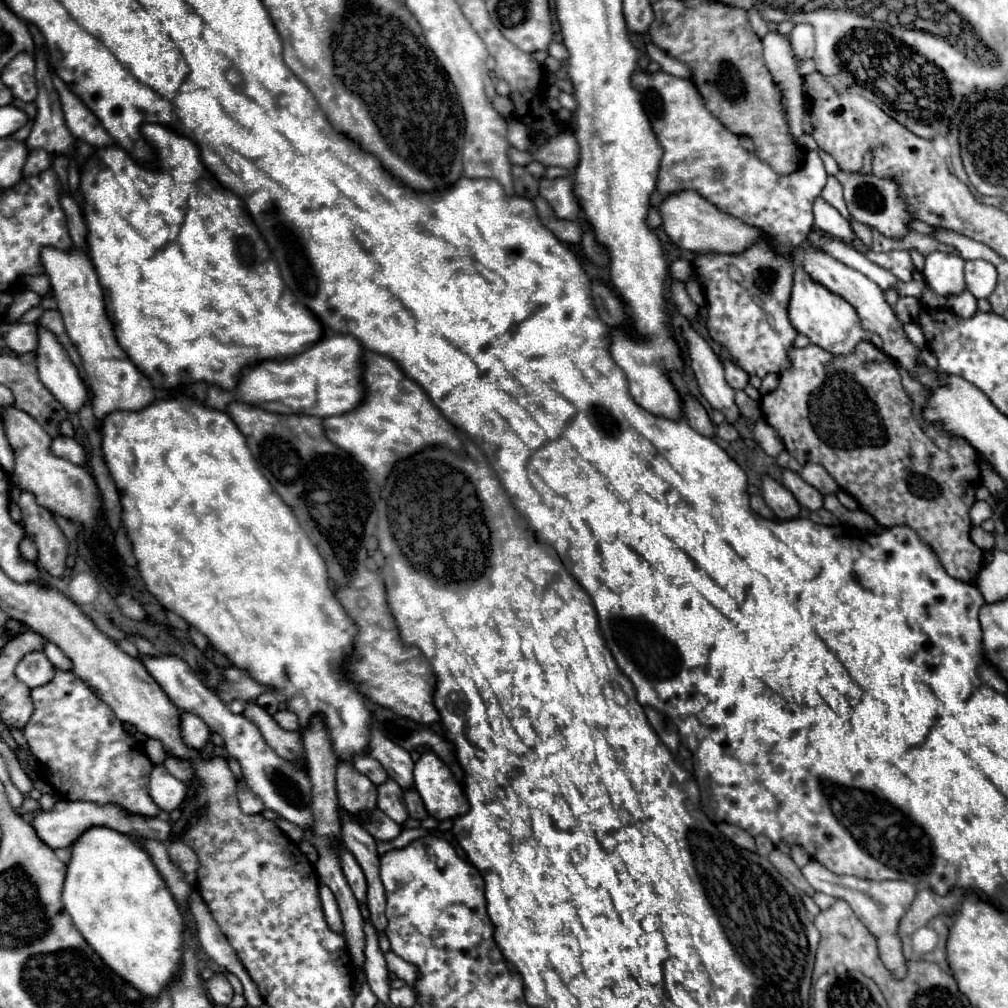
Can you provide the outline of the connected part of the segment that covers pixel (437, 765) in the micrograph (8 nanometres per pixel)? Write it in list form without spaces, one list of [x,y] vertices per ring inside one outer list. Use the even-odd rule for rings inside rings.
[[[426,751],[414,767],[416,789],[436,819],[454,819],[464,815],[470,805],[446,763],[432,751]]]

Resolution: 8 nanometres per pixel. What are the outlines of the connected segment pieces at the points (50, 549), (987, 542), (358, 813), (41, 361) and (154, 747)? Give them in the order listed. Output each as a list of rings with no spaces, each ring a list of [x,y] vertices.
[[[22,491],[20,501],[26,535],[34,539],[38,547],[38,565],[54,577],[62,577],[66,569],[68,541],[54,521],[54,515],[36,503],[30,491]]]
[[[972,527],[970,535],[972,535],[972,543],[976,543],[980,549],[992,549],[994,547],[994,537],[990,533],[986,533],[982,527]]]
[[[338,763],[336,793],[340,807],[346,807],[360,823],[364,823],[378,807],[376,785],[366,775],[358,773],[350,763]]]
[[[38,327],[38,333],[40,343],[36,355],[40,381],[48,387],[48,391],[52,391],[56,401],[60,401],[68,413],[80,411],[88,401],[88,389],[76,365],[70,361],[66,349],[58,343],[54,333],[42,327]]]
[[[148,739],[148,741],[146,741],[146,755],[150,757],[150,761],[152,761],[154,765],[164,763],[164,759],[166,759],[166,751],[164,751],[162,743],[156,741],[156,739]]]

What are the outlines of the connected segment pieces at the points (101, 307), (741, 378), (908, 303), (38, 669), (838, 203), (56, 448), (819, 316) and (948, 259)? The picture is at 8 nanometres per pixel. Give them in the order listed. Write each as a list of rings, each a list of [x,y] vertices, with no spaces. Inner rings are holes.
[[[44,247],[42,263],[44,263],[46,275],[52,281],[52,291],[58,303],[58,311],[62,313],[68,337],[72,339],[72,345],[82,357],[88,383],[94,393],[92,407],[98,423],[100,419],[104,419],[104,415],[112,411],[140,411],[152,405],[156,401],[154,387],[150,379],[138,371],[138,367],[128,359],[128,355],[124,355],[124,349],[118,345],[112,321],[108,319],[108,313],[106,313],[104,289],[98,281],[98,275],[90,257],[80,249],[66,253],[54,247]]]
[[[730,359],[722,361],[722,365],[724,365],[724,373],[726,373],[728,385],[730,385],[732,389],[744,389],[744,385],[748,383],[748,373],[742,371],[742,369],[740,369],[734,361],[730,361]]]
[[[900,297],[896,305],[896,315],[902,323],[912,323],[916,321],[916,315],[920,311],[920,299],[916,297]]]
[[[42,651],[28,653],[16,667],[16,677],[26,683],[30,689],[42,687],[52,679],[54,665],[48,661],[48,657]]]
[[[832,175],[828,177],[826,187],[822,189],[822,199],[824,199],[826,203],[830,203],[832,207],[836,207],[836,209],[840,211],[840,215],[842,215],[844,219],[848,219],[848,221],[850,221],[850,215],[848,215],[848,209],[846,209],[844,197],[842,197],[842,185],[840,185],[840,183],[838,183],[838,179],[834,179]]]
[[[62,435],[52,439],[52,453],[62,457],[62,459],[68,459],[68,461],[72,461],[76,465],[82,465],[86,461],[84,447],[78,441],[74,441],[70,437],[62,437]]]
[[[802,267],[794,269],[794,285],[788,303],[788,317],[798,333],[806,335],[812,345],[818,345],[832,355],[848,355],[860,341],[868,339],[868,331],[864,331],[854,307],[846,299],[814,283]]]
[[[928,253],[924,265],[924,279],[938,295],[958,295],[966,289],[964,283],[964,259],[952,253]]]

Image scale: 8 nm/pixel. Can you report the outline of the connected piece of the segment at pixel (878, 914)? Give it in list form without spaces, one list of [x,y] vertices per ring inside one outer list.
[[[810,861],[808,865],[802,867],[802,875],[810,883],[814,891],[822,891],[826,895],[832,895],[836,899],[846,899],[846,903],[854,909],[856,917],[868,927],[868,931],[878,937],[878,947],[880,947],[880,957],[884,965],[896,975],[904,977],[906,975],[906,965],[904,965],[904,955],[902,955],[902,945],[898,939],[898,921],[910,907],[910,903],[916,897],[916,885],[908,881],[872,881],[872,879],[862,879],[862,877],[840,877],[828,871],[824,865]]]

